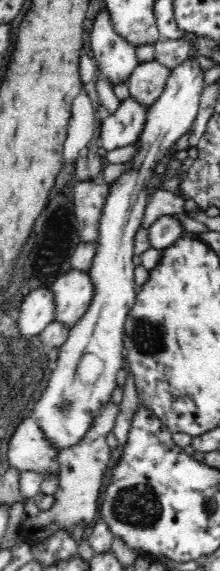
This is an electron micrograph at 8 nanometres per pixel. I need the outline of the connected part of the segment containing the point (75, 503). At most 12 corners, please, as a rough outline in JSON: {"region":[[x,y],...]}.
{"region":[[107,403],[90,431],[59,451],[54,506],[27,498],[18,539],[41,547],[90,527],[105,485],[120,408]]}

